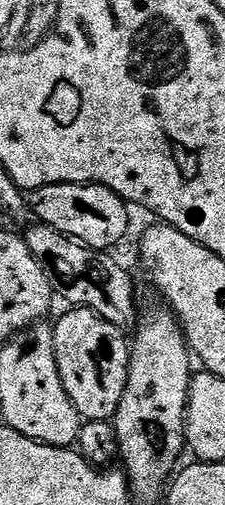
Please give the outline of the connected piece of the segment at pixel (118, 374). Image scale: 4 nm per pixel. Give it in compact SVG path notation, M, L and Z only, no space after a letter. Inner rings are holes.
M68 308L65 311L65 314L54 322L52 332L62 384L74 408L78 408L81 419L90 422L115 419L122 392L126 392L129 339L124 339L125 331L121 327L110 324L110 320L98 316L93 310Z

